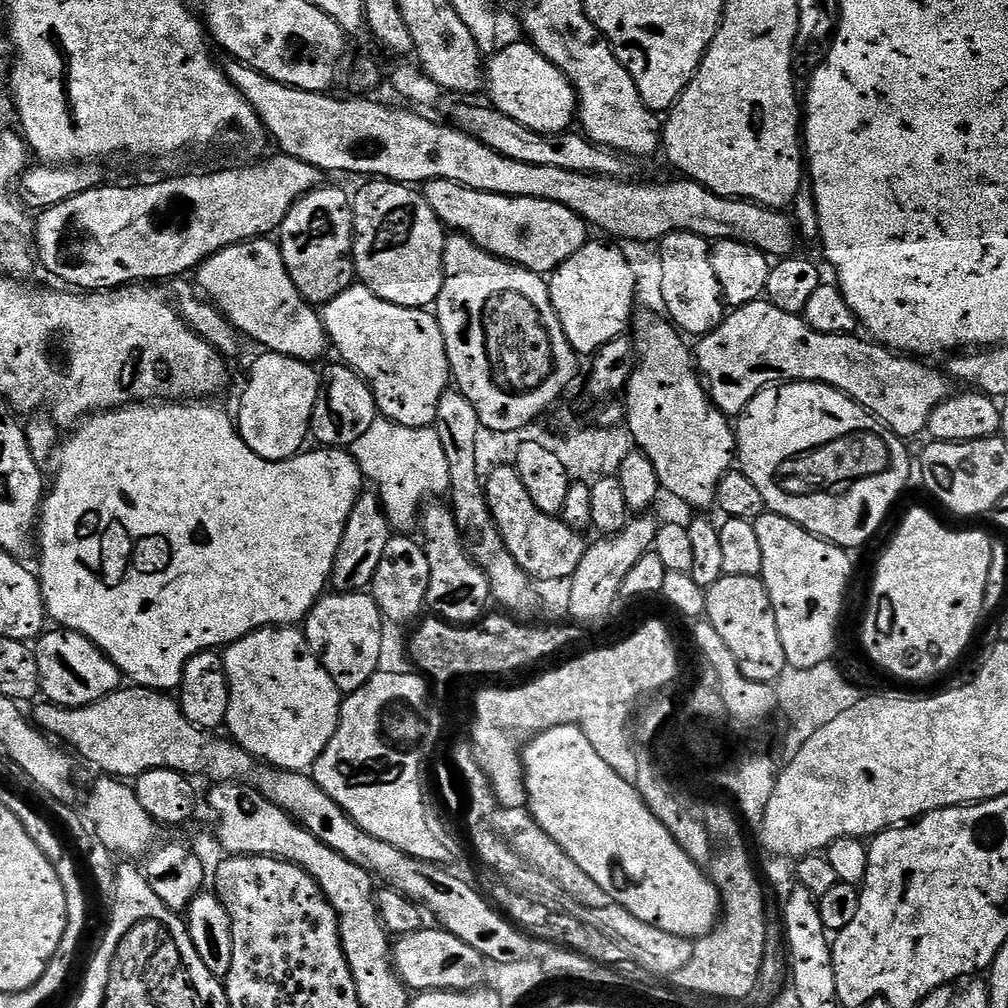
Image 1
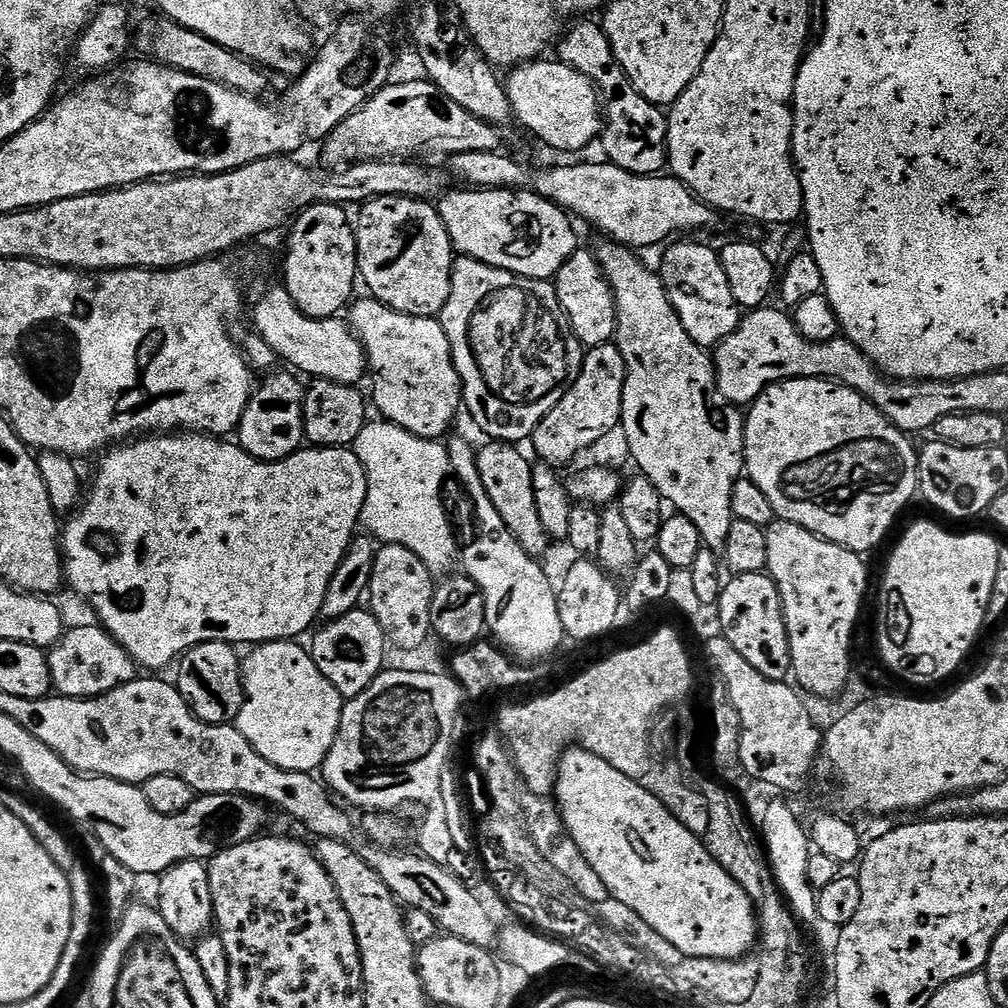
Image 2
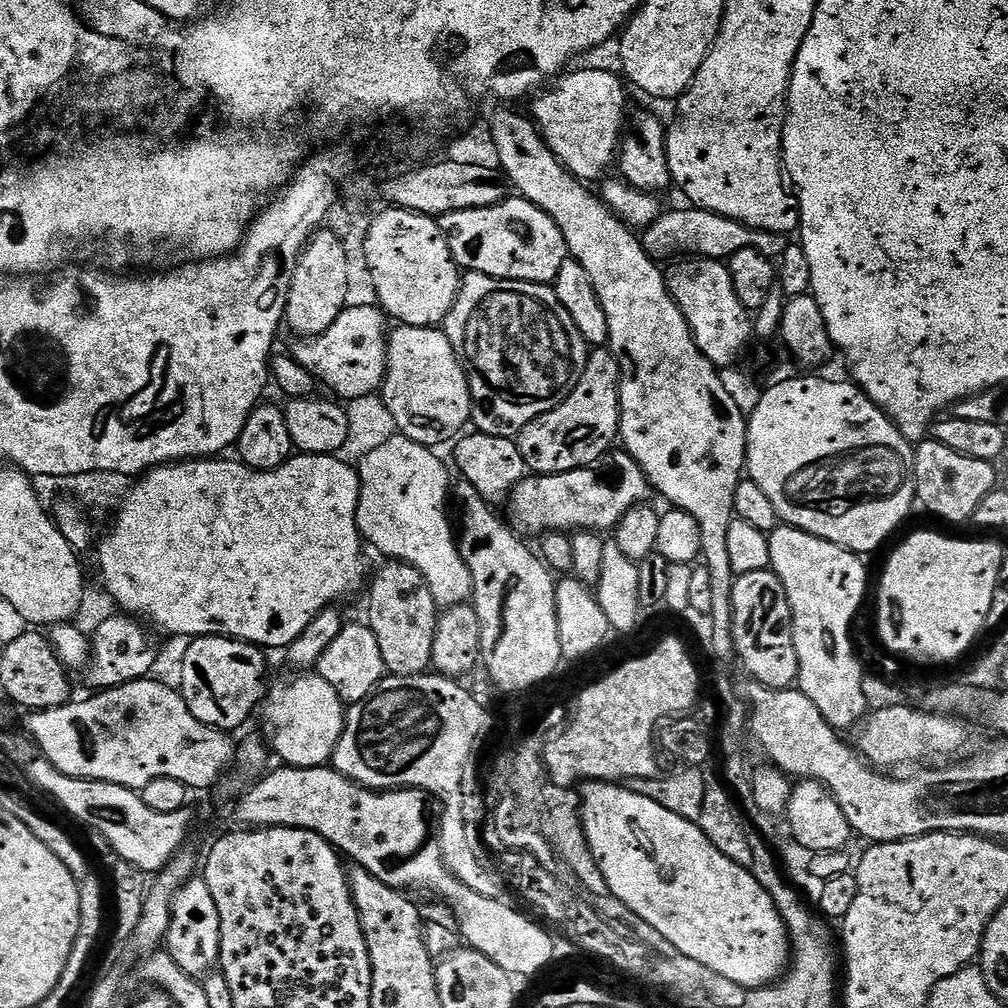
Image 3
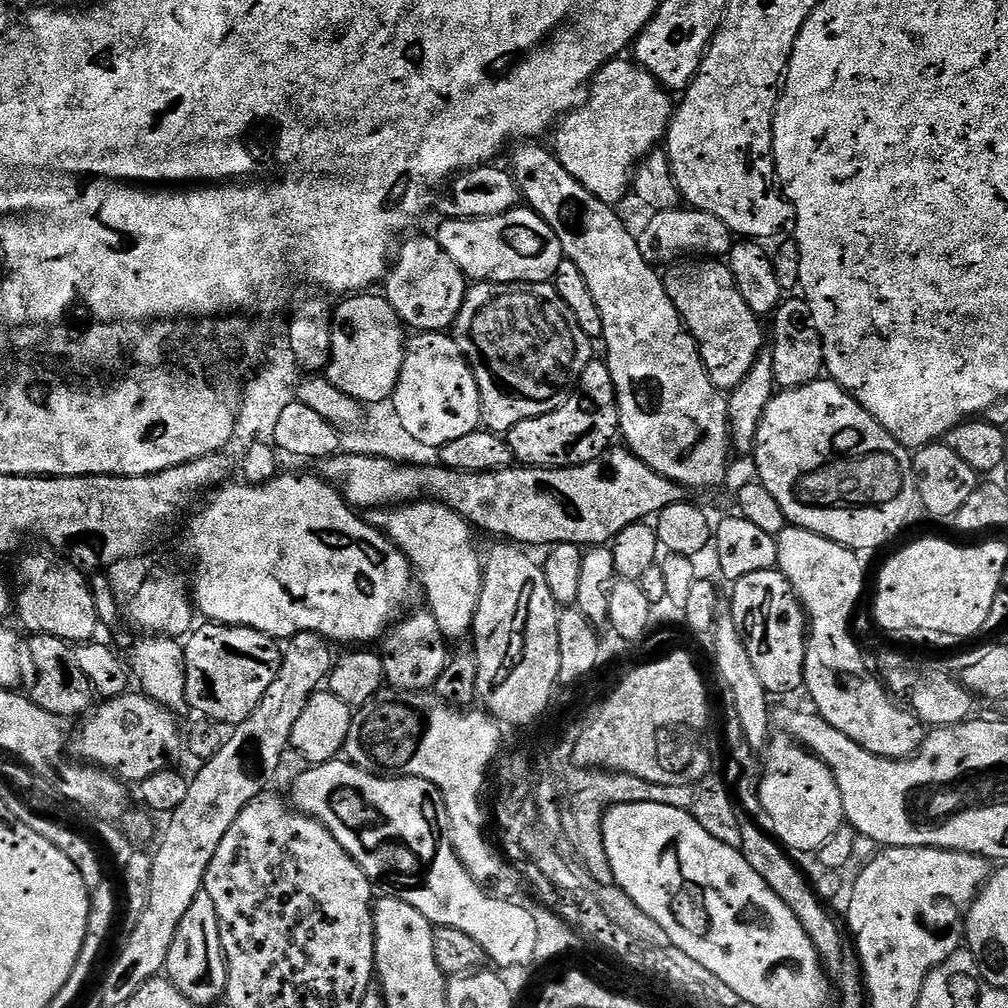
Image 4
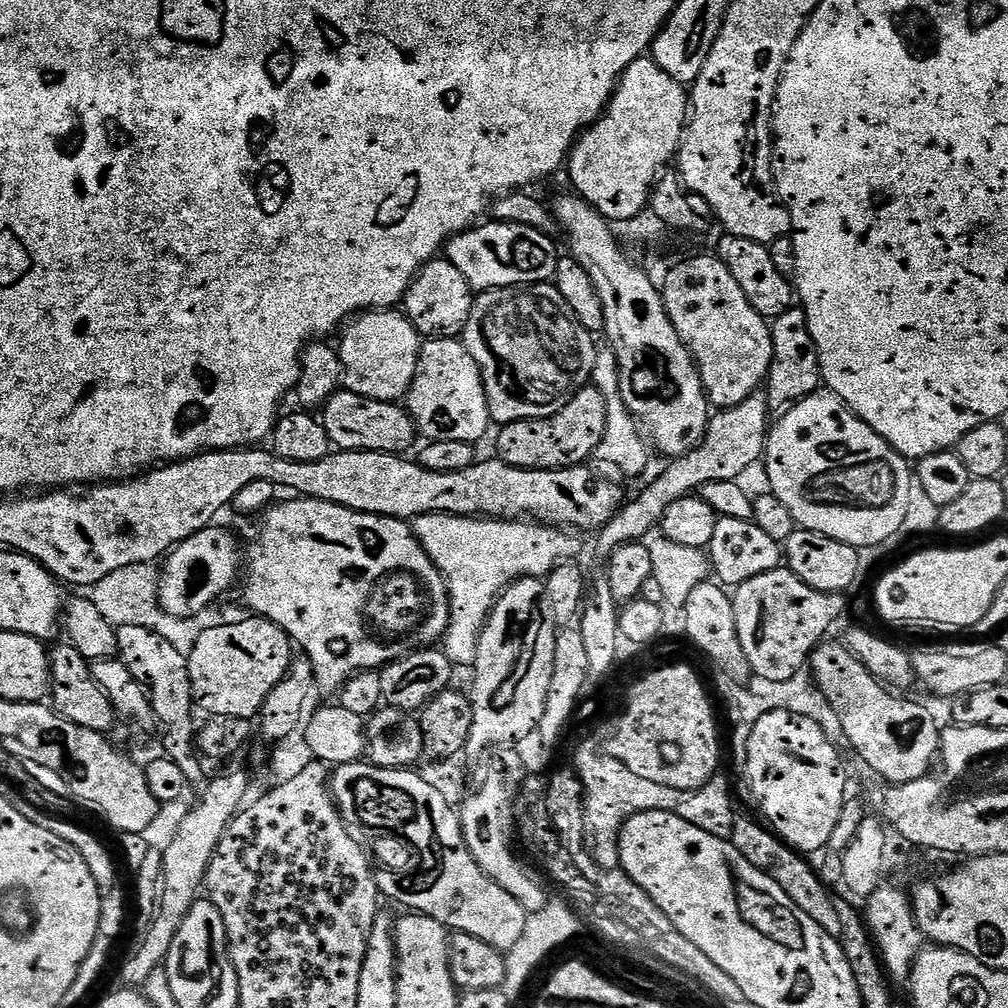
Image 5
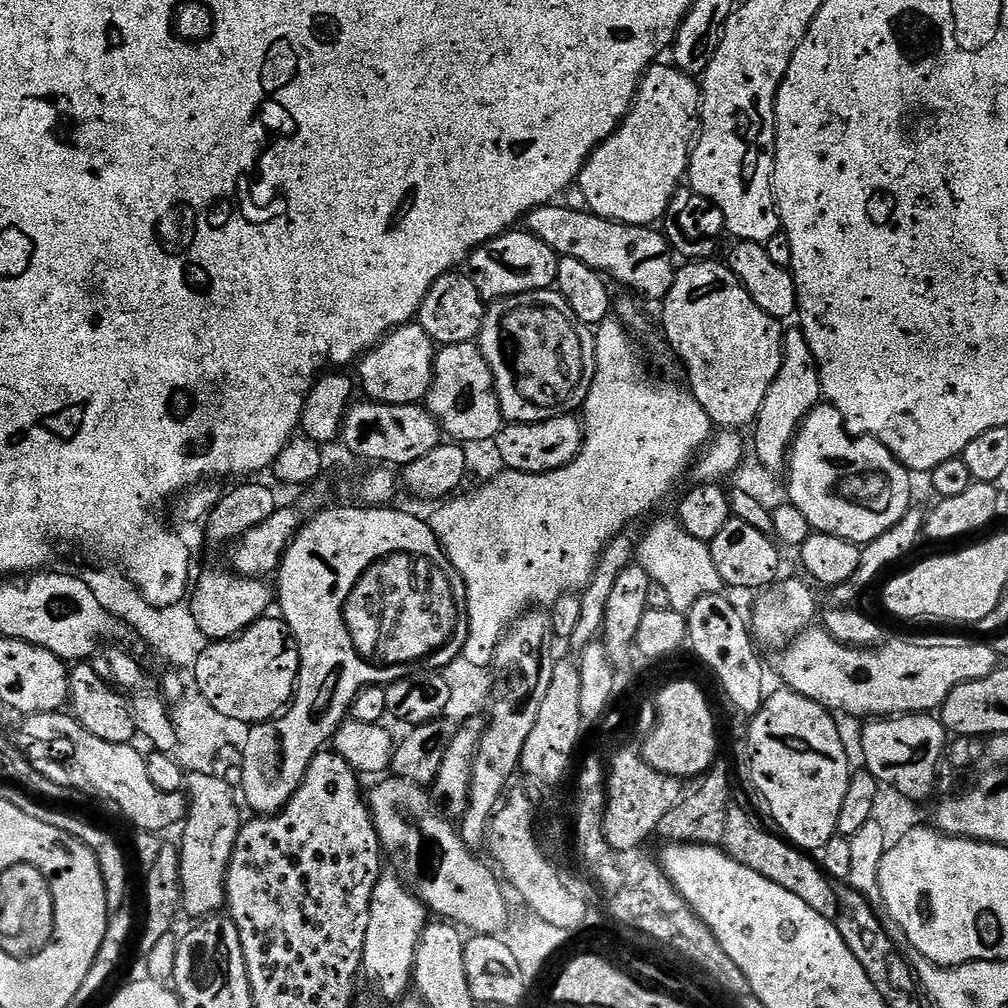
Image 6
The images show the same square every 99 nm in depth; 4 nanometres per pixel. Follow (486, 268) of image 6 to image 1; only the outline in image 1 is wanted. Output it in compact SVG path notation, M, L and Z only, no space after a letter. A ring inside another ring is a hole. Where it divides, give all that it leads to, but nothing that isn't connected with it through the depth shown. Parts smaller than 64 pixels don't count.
M430 180L422 194L434 214L453 233L469 236L483 252L528 268L532 272L551 274L566 258L589 243L589 225L566 206L538 198L503 196L455 184L449 180Z

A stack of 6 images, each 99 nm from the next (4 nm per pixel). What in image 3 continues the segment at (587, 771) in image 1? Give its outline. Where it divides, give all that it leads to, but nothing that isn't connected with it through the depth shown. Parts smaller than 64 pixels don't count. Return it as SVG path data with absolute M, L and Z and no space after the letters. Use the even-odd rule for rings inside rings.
M594 780L585 783L579 789L578 795L582 801L580 817L584 820L584 833L588 839L588 849L594 854L594 862L598 862L598 870L602 874L602 878L606 878L606 886L609 887L614 898L620 899L634 914L642 918L643 922L654 926L655 930L658 930L663 938L666 938L676 948L679 955L702 963L710 970L714 970L714 974L722 974L722 978L730 978L732 982L738 982L738 986L742 986L745 990L775 985L784 976L790 964L788 930L784 919L778 914L770 894L760 885L758 878L754 878L751 868L744 868L738 862L726 858L726 854L722 854L722 850L718 850L718 846L714 846L714 842L710 842L710 838L706 838L706 834L701 830L697 821L682 818L678 814L674 814L674 810L666 810L666 806L662 806L642 794L634 794L623 783Z

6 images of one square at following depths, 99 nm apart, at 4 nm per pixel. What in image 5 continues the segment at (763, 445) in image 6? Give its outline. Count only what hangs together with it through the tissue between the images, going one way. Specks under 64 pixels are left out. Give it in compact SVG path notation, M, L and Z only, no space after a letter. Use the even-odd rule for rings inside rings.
M794 306L786 314L771 321L770 327L774 354L766 381L766 395L769 409L773 413L783 414L802 398L821 391L820 359L803 308Z

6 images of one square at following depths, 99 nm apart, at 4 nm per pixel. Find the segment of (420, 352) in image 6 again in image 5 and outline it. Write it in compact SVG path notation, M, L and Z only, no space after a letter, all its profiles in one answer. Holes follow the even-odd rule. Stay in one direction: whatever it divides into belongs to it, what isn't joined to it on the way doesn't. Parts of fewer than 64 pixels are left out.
M369 310L359 313L343 325L344 337L338 343L344 367L343 387L362 398L387 404L400 402L408 395L418 370L422 337L400 310Z

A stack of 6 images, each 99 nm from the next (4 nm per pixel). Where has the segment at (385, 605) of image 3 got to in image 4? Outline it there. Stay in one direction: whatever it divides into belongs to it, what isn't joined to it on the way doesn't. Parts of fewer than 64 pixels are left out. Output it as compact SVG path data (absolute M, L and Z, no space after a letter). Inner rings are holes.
M427 610L402 619L397 619L391 625L378 644L380 657L384 660L384 679L399 692L427 692L435 689L450 659L449 641L444 639L442 630L438 630L438 622Z

